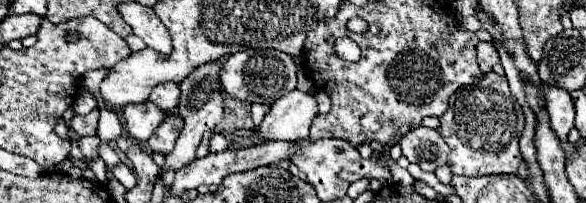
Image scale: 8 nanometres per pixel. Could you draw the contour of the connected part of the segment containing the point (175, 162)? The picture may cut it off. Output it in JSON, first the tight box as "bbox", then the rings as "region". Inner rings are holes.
{"bbox":[161,56,225,174],"region":[[[225,56],[219,58],[219,60],[207,62],[207,64],[203,64],[203,66],[197,66],[197,68],[179,84],[179,86],[181,86],[181,98],[179,98],[177,112],[179,112],[181,118],[185,120],[185,126],[183,126],[183,130],[181,130],[181,134],[179,134],[179,140],[177,140],[173,152],[165,156],[167,162],[165,162],[165,166],[161,168],[161,174],[163,174],[165,170],[169,170],[169,168],[179,170],[179,168],[183,168],[185,164],[193,162],[195,150],[197,150],[197,146],[199,146],[199,142],[201,142],[201,138],[203,138],[203,132],[205,132],[205,130],[215,130],[215,126],[221,122],[225,104],[223,104],[223,86],[221,86],[221,82],[219,82],[219,70],[221,70],[223,62],[225,62]]]}

